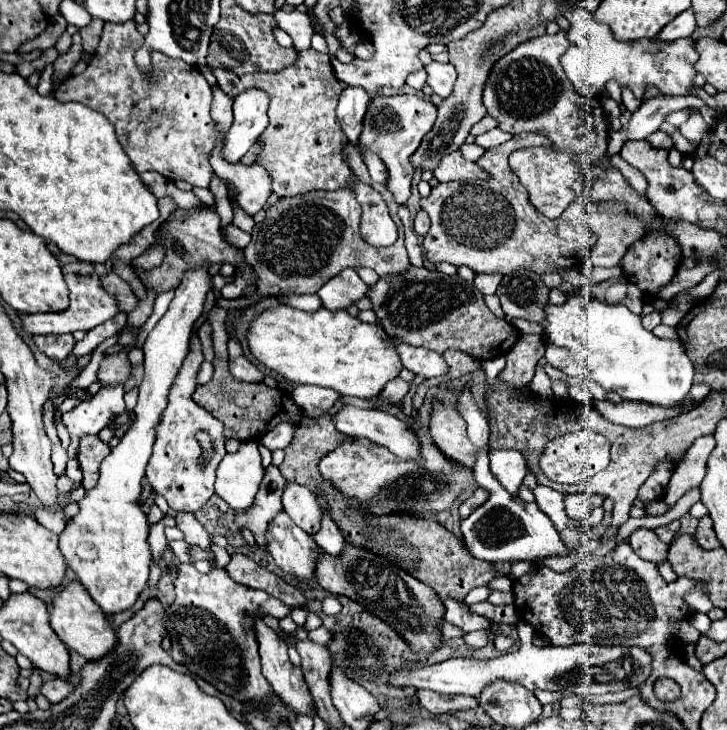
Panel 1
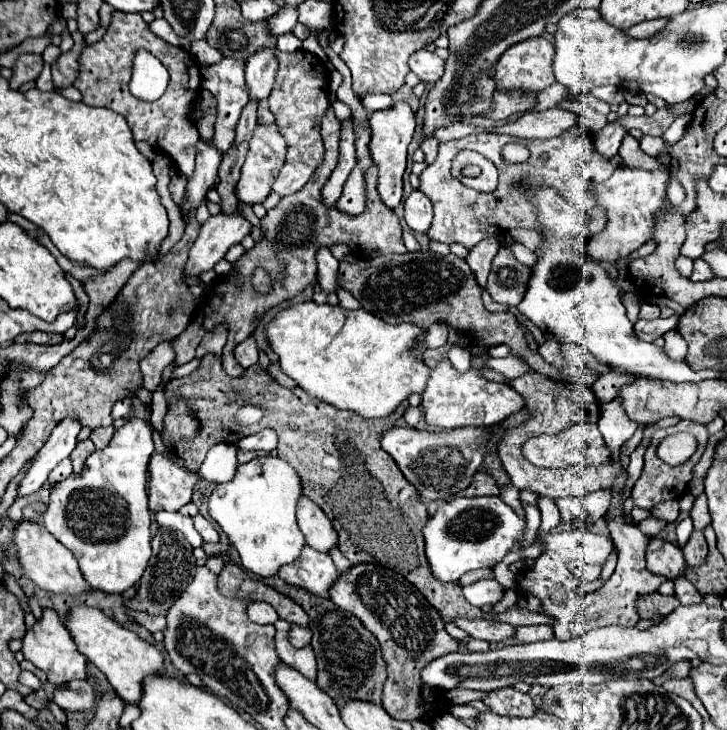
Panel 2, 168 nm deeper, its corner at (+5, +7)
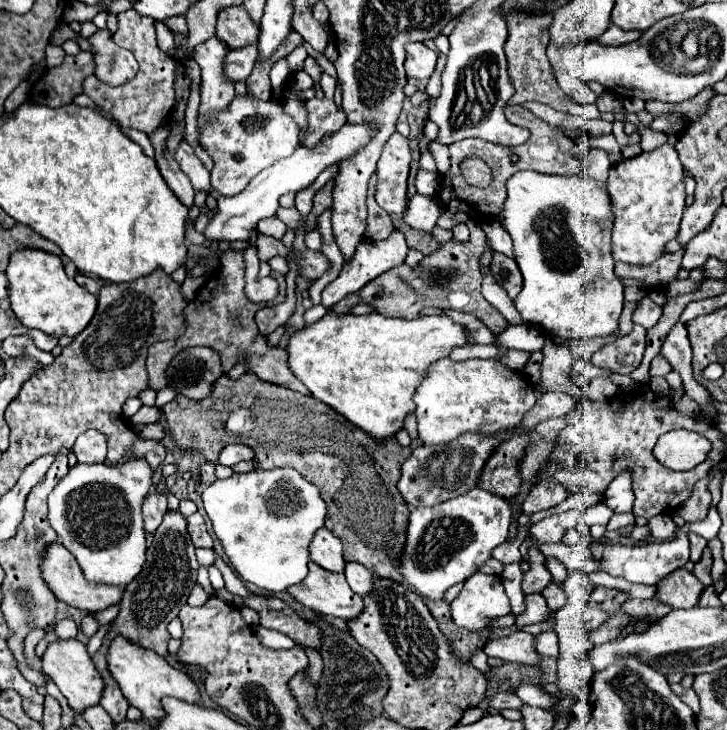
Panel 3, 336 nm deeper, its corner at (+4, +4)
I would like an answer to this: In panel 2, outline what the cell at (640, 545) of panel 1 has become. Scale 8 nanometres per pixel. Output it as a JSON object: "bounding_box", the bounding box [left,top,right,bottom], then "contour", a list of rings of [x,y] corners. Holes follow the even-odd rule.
{"bounding_box":[646,539,686,581],"contour":[[[650,539],[646,551],[646,565],[650,573],[662,575],[668,581],[676,581],[686,571],[686,561],[680,547],[664,539]]]}

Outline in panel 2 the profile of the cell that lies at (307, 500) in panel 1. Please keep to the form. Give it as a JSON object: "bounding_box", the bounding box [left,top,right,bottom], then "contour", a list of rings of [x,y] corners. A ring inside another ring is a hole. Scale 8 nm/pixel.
{"bounding_box":[298,495,338,553],"contour":[[[306,495],[298,503],[298,527],[304,533],[306,543],[320,553],[328,553],[338,545],[338,535],[332,527],[332,521]]]}

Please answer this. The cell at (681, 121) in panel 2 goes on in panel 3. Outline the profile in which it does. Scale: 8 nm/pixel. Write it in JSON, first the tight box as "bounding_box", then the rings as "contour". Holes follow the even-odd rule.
{"bounding_box":[607,144,685,264],"contour":[[[663,144],[651,152],[613,164],[607,190],[615,212],[611,238],[613,260],[627,264],[651,264],[663,254],[665,244],[677,236],[685,208],[683,166],[675,146]]]}

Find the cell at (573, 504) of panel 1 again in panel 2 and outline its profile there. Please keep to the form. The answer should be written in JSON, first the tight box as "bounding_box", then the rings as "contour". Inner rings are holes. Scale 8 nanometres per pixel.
{"bounding_box":[556,497,588,523],"contour":[[[564,497],[556,499],[556,505],[560,509],[560,521],[572,523],[574,519],[586,519],[588,513],[584,509],[584,497]]]}

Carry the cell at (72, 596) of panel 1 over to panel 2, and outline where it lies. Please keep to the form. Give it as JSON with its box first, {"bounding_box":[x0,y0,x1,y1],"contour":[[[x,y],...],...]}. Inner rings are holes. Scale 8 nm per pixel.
{"bounding_box":[68,607,166,705],"contour":[[[74,607],[72,611],[68,611],[68,629],[78,651],[106,675],[112,689],[130,705],[138,705],[142,697],[142,681],[148,675],[166,675],[162,653],[154,645],[142,641],[130,629],[106,617],[100,609]]]}

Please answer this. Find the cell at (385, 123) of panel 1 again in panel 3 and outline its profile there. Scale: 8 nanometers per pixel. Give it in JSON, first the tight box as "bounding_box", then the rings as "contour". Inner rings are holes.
{"bounding_box":[377,132,409,214],"contour":[[[393,132],[381,150],[377,162],[377,204],[389,214],[401,214],[407,208],[409,176],[409,138]]]}

